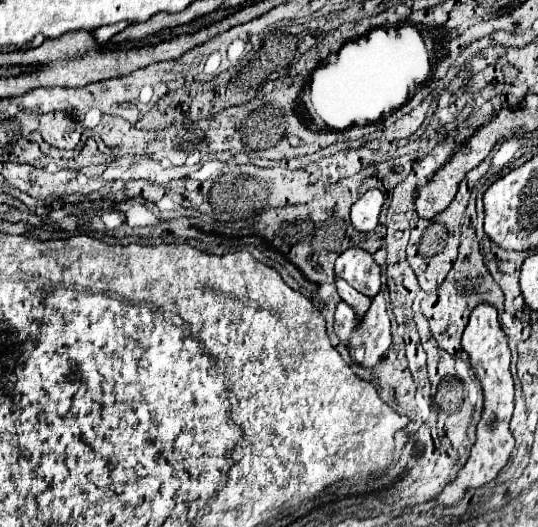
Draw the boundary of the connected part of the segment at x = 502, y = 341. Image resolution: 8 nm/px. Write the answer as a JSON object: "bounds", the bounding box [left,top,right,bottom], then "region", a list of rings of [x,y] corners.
{"bounds":[436,304,514,504],"region":[[[478,304],[472,310],[470,322],[462,334],[462,348],[468,352],[472,370],[482,384],[484,410],[482,410],[482,418],[480,418],[478,428],[476,428],[478,438],[476,438],[476,444],[472,446],[468,462],[462,466],[458,476],[450,484],[444,486],[444,490],[436,498],[436,504],[454,504],[464,496],[466,490],[492,482],[498,476],[498,472],[506,466],[510,452],[514,448],[514,438],[508,430],[508,422],[510,422],[510,416],[514,410],[514,382],[512,382],[510,371],[512,354],[508,344],[506,344],[506,336],[500,328],[498,312],[494,306]]]}

